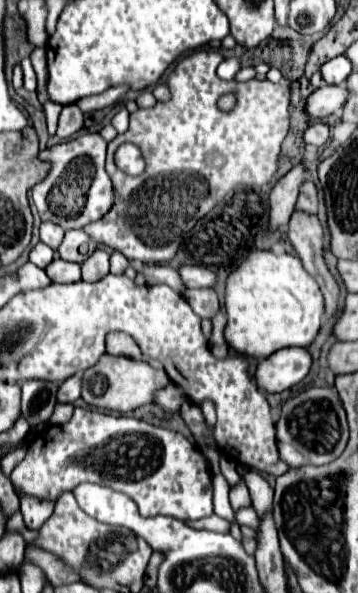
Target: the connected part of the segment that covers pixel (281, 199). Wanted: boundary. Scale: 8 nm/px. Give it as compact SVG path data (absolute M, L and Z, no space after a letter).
M303 164L295 166L293 170L289 170L271 190L269 194L269 224L267 224L267 232L275 232L279 228L283 228L293 210L295 210L295 202L297 202L297 194L299 194L299 186L303 182L303 178L307 178L307 172L303 168Z

